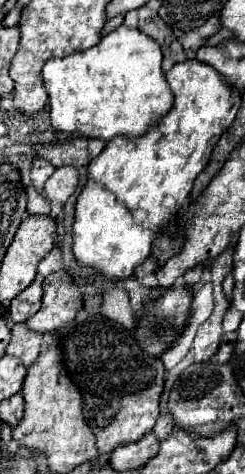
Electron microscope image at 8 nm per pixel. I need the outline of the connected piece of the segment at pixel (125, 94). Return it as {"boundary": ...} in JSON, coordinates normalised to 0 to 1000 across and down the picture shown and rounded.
{"boundary":[[[510,51],[420,76],[412,89],[363,105],[192,127],[176,139],[176,169],[200,194],[216,270],[249,278],[306,278],[322,287],[412,291],[429,300],[486,283],[535,291],[576,287],[584,278],[600,278],[600,270],[616,270],[616,262],[673,245],[673,236],[690,236],[706,219],[706,194],[657,148],[657,127],[657,97],[567,59],[518,59]]]}

